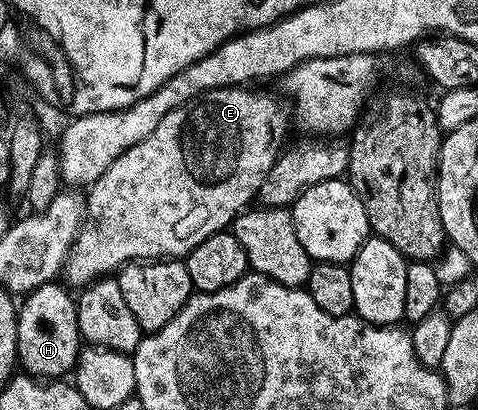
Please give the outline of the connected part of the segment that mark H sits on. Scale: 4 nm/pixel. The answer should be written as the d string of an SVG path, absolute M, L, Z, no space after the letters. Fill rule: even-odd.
M61 282L45 283L31 291L18 307L18 362L25 374L43 381L58 381L73 372L78 361L78 305Z

